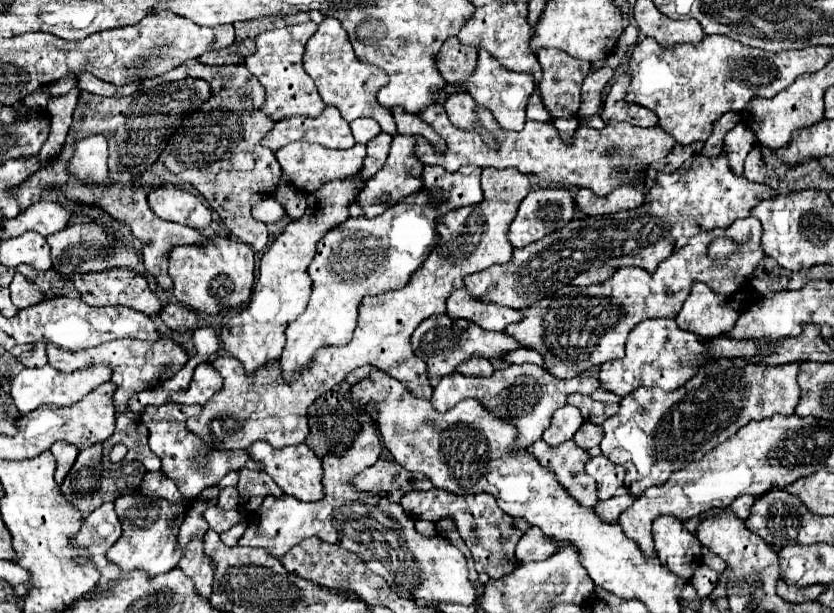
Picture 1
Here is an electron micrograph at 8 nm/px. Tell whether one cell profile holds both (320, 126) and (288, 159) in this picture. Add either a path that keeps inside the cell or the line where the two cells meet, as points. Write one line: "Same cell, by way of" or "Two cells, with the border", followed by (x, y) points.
Two cells, with the border (276, 154), (277, 151), (281, 150), (281, 147), (294, 142), (318, 143), (323, 145), (323, 147), (342, 150), (349, 150), (356, 144)

